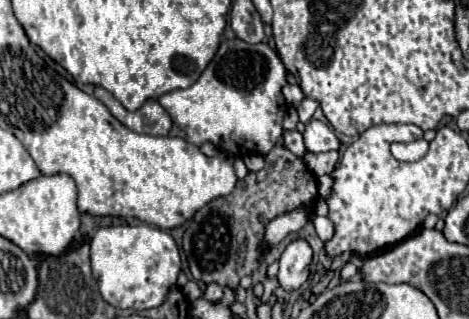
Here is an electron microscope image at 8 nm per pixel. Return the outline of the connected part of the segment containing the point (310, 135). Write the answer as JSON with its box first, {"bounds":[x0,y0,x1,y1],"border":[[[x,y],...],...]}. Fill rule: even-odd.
{"bounds":[303,120,339,152],"border":[[[311,120],[307,126],[305,126],[305,132],[303,132],[303,140],[305,140],[305,148],[309,152],[329,152],[329,150],[339,150],[339,140],[333,132],[331,126],[319,122],[319,120]]]}

